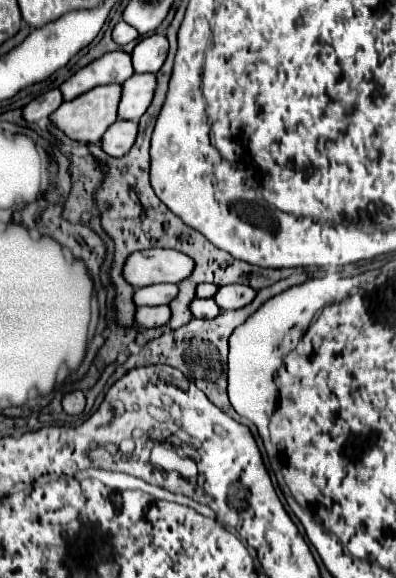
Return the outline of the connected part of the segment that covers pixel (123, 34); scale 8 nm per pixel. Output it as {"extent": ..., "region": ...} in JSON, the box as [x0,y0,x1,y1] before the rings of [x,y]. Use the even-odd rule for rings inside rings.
{"extent":[111,21,139,45],"region":[[[119,21],[119,23],[113,27],[111,37],[113,37],[113,41],[115,41],[117,45],[127,45],[127,43],[135,41],[135,39],[139,37],[139,33],[137,33],[131,25],[127,25],[125,21]]]}

